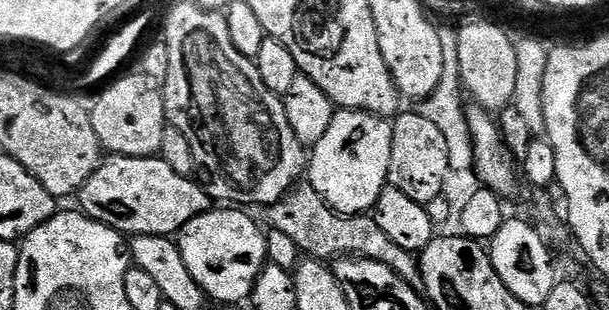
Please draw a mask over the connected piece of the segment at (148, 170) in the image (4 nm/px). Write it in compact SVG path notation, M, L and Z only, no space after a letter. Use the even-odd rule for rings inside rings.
M111 155L104 158L100 162L99 168L91 174L81 190L77 192L78 199L80 203L78 203L78 206L84 215L123 232L124 236L127 237L137 235L178 236L189 220L212 210L213 207L213 200L203 186L196 182L194 178L181 173L173 173L173 168L162 157L138 159L124 155Z

